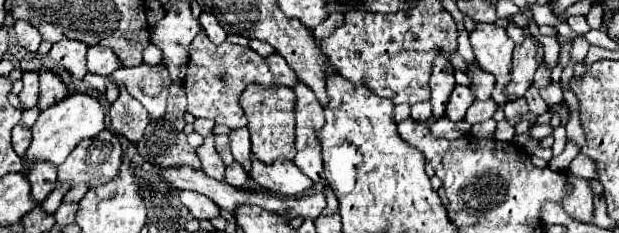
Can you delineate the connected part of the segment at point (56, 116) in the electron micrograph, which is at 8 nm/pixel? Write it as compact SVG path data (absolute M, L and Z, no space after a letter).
M76 92L70 94L68 98L60 100L58 104L46 108L40 118L36 120L34 128L32 128L32 144L28 148L26 160L24 160L24 168L22 172L28 174L28 168L36 162L36 160L44 160L44 162L52 162L56 166L60 166L68 154L86 138L94 138L98 132L102 132L106 126L106 110L102 106L102 102L86 92Z

